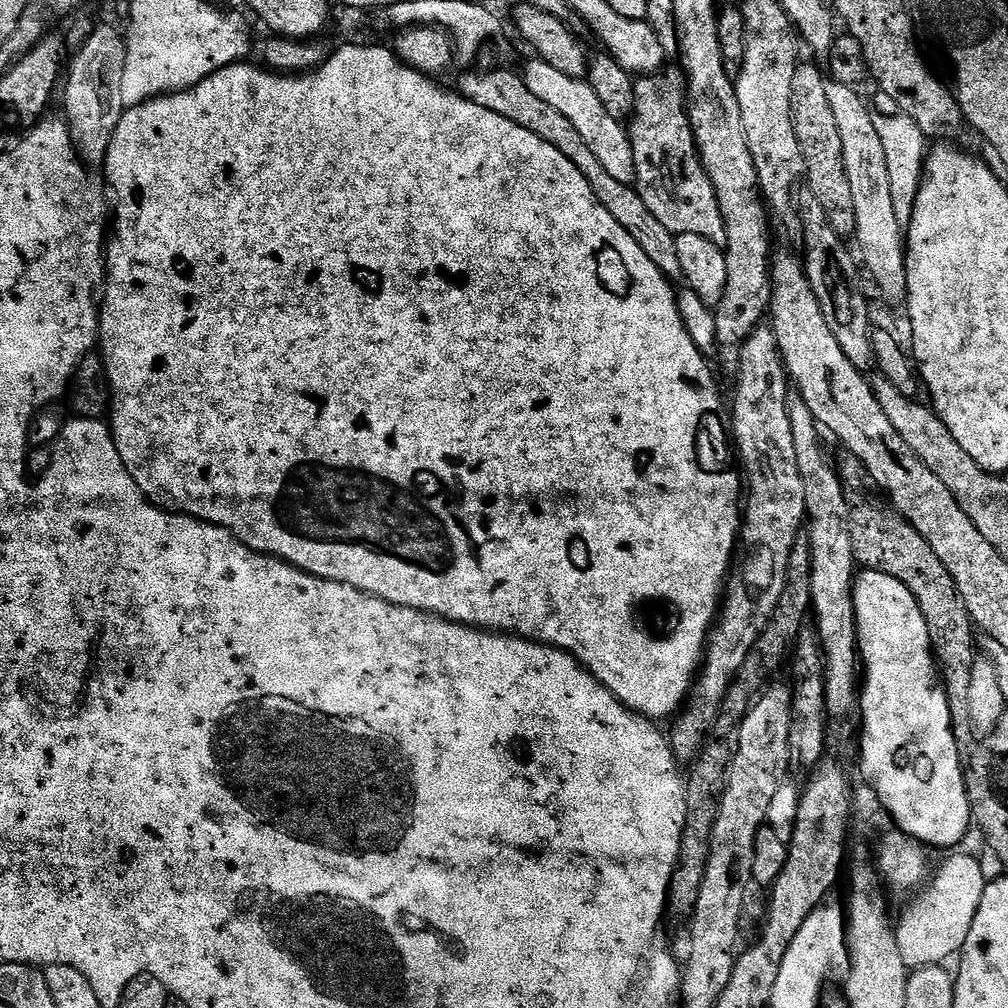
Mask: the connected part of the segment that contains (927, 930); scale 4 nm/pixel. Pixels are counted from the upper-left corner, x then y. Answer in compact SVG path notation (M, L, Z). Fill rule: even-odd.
M953 853L954 856L939 868L932 887L924 891L898 920L896 941L899 954L910 970L947 963L948 958L953 959L963 949L969 937L988 878L974 857L958 853Z

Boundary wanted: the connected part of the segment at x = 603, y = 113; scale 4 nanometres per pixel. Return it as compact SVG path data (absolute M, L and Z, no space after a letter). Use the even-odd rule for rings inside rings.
M532 58L532 61L522 68L522 75L526 86L530 86L533 94L542 98L542 102L554 106L554 110L558 110L558 114L570 118L574 130L578 130L578 134L582 134L586 146L590 146L590 150L598 158L598 162L602 162L602 167L611 176L618 178L618 182L623 184L635 185L634 150L628 137L628 129L606 111L606 106L602 106L602 101L598 98L598 94L594 94L592 85L588 83L587 79L569 78L539 58Z

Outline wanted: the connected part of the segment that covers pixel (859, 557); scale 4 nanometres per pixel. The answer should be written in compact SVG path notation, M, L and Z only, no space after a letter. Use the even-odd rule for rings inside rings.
M856 504L852 509L852 545L857 565L870 572L890 574L898 578L918 602L922 618L926 618L930 630L930 642L938 665L939 675L952 715L952 727L957 733L969 731L967 702L969 701L972 665L978 659L977 641L972 641L974 625L972 615L968 612L966 602L950 578L950 570L942 566L938 554L930 550L926 538L914 530L895 508L884 504Z

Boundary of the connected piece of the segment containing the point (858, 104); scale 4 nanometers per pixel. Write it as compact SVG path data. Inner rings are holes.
M829 82L826 86L826 99L830 102L830 111L834 114L834 122L838 122L838 134L842 134L842 154L846 162L846 178L850 178L850 191L854 194L854 214L856 230L854 240L860 243L864 251L862 264L872 275L876 288L892 304L903 305L908 299L908 275L906 274L906 232L894 212L893 195L890 194L889 171L886 166L886 155L882 141L874 128L873 109L859 96L857 89L851 84Z

